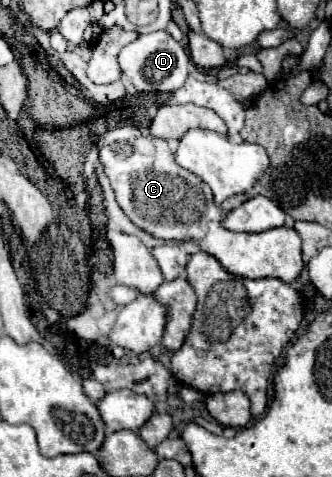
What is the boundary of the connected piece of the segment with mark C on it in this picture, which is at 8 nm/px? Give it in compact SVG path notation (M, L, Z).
M124 124L108 130L94 142L118 206L140 230L162 240L192 240L200 246L200 250L212 254L230 274L242 278L280 278L292 284L300 276L304 262L300 250L302 242L296 230L280 226L264 232L232 232L224 228L224 218L214 202L210 186L196 174L184 170L174 160L168 142L162 138L152 140L156 146L154 154L138 152L134 142L140 136L140 128Z

